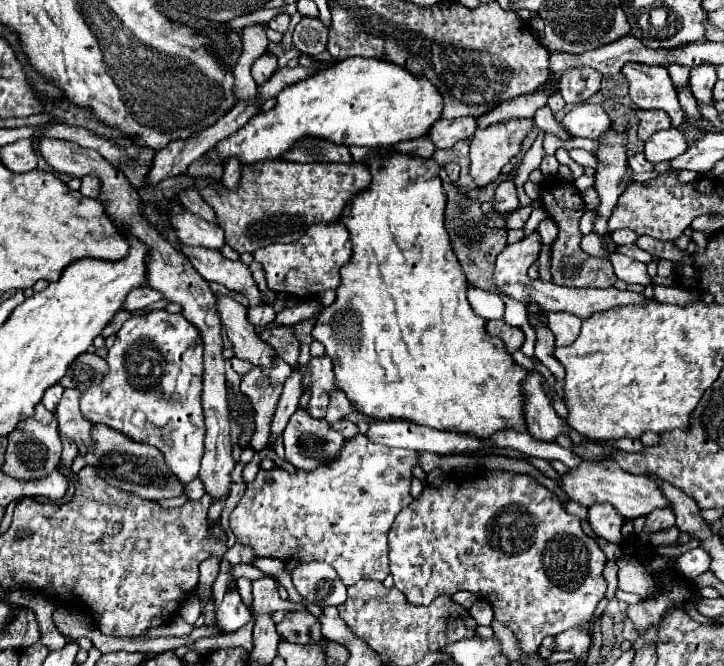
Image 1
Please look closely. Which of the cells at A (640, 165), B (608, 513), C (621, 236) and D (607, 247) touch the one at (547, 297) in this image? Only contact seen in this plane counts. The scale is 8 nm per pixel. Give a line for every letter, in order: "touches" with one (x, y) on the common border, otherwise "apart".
A: apart
B: apart
C: apart
D: apart

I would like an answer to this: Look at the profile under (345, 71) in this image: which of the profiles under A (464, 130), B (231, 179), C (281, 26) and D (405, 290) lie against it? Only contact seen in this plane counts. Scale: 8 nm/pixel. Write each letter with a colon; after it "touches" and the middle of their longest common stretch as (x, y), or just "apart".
A: touches (432, 126)
B: touches (236, 157)
C: apart
D: touches (382, 146)

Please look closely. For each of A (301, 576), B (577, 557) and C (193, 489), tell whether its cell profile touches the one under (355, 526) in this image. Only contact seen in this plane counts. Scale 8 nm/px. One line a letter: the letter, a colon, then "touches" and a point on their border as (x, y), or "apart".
A: touches (328, 565)
B: touches (388, 534)
C: apart

